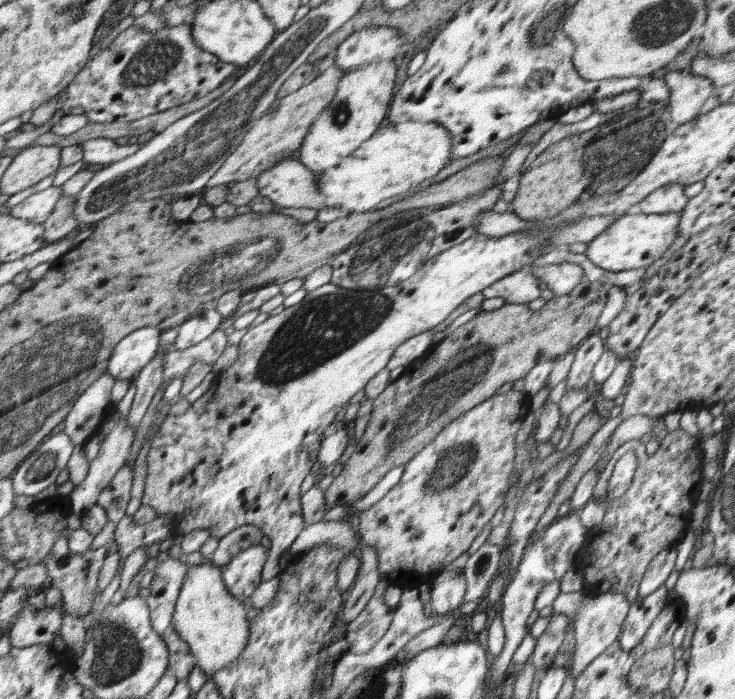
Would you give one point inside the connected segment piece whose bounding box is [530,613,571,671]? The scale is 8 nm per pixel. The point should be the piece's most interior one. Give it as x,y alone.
542,656

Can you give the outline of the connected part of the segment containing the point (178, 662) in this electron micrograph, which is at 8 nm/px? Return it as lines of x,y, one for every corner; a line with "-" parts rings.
170,626
162,635
161,639
166,643
169,654
169,665
167,670
174,670
178,681
186,679
189,672
194,670
196,658
190,652
187,643
178,637
178,634

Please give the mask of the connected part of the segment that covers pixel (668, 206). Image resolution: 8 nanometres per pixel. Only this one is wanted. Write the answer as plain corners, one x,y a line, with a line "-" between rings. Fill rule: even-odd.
677,182
657,188
638,203
640,212
646,215
681,212
689,201
683,188
683,184

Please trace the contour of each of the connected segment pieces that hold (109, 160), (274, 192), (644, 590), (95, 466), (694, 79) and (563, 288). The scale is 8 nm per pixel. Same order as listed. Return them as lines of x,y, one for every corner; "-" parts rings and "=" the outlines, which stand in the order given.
93,138
94,140
88,140
88,142
82,142
80,146
85,150
84,157
81,162
88,163
90,165
96,164
112,164
114,162
120,162
124,158
136,154
141,148
138,144
119,146
116,144
115,139
111,138
=
297,159
278,162
270,170
261,172
256,184
260,195
281,207
317,210
330,207
325,196
317,190
317,173
=
671,546
658,553
650,562
646,573
642,578
637,597
648,597
652,592
665,585
666,580
672,574
677,560
676,546
=
127,417
120,419
115,427
107,434
105,441
101,443
99,453
96,458
90,461
88,474
80,484
75,485
70,498
70,512
81,516
89,508
97,504
98,495
106,488
106,485
112,480
112,477
126,464
126,459
136,430
127,426
=
670,71
663,80
670,89
668,119
673,131
696,118
714,87
712,80
689,71
=
574,263
536,265
531,273
538,281
545,282
555,297
569,294
585,276
583,268

